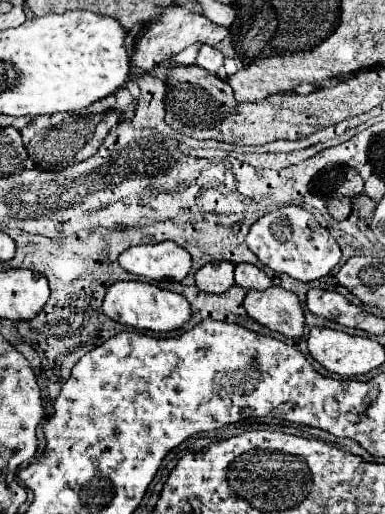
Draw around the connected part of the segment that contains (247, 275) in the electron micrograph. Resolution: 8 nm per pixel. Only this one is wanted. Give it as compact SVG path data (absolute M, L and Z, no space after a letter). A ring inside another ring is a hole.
M241 263L241 265L235 265L235 283L251 291L251 289L267 289L271 285L271 279L265 275L263 269L251 263Z

